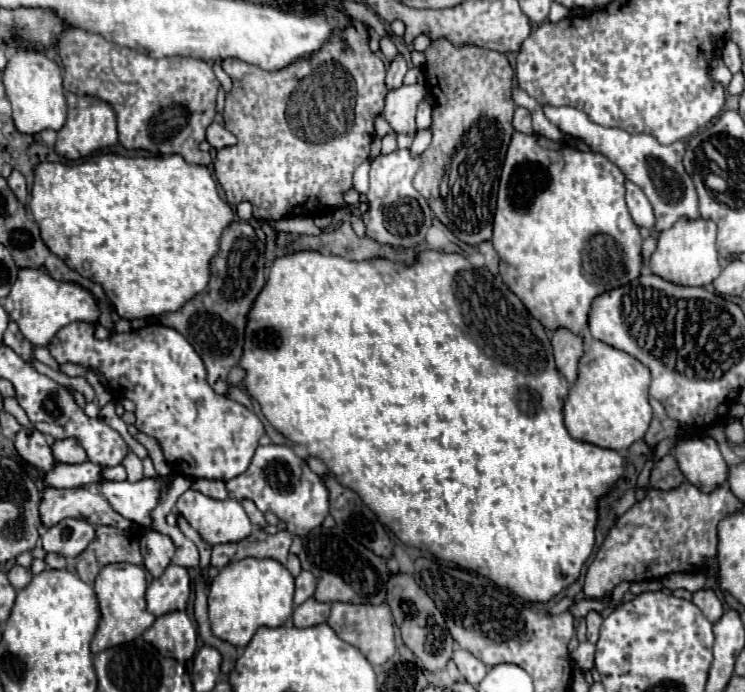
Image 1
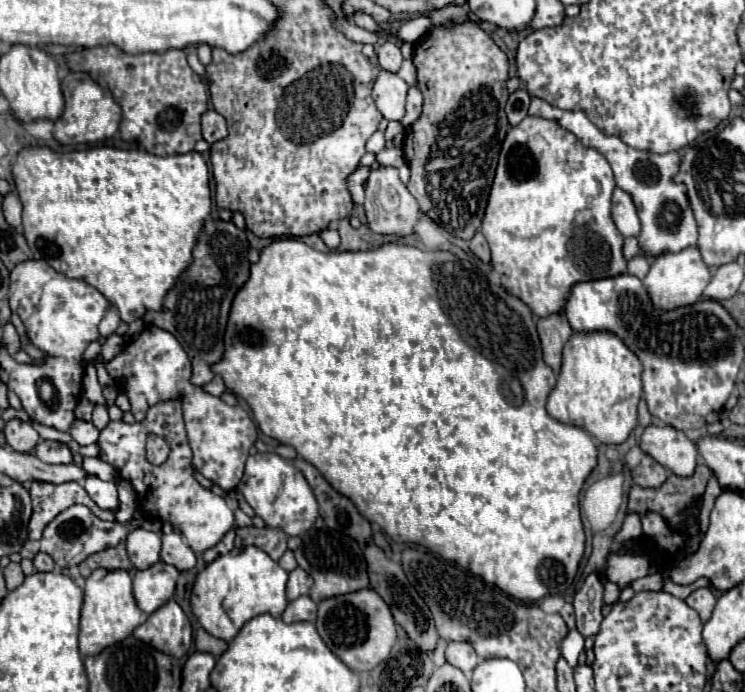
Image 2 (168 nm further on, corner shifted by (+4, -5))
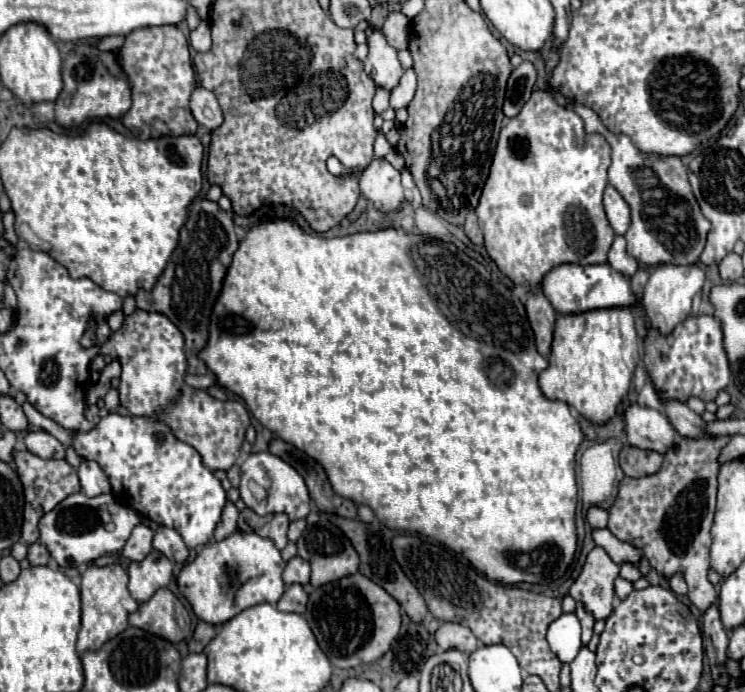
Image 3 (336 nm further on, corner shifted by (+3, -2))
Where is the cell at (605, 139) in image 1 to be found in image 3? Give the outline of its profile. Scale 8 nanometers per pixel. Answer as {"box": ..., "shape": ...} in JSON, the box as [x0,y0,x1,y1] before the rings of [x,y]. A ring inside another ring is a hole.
{"box":[565,103,711,267],"shape":[[[565,103],[565,107],[573,109],[583,119],[587,133],[599,133],[611,145],[609,183],[623,195],[623,199],[627,199],[627,205],[631,207],[631,227],[625,233],[627,251],[643,267],[659,263],[695,263],[705,247],[705,237],[711,229],[711,223],[699,211],[683,161],[679,157],[661,157],[639,151],[627,135],[615,135],[607,131],[601,119],[589,107],[579,103]]]}

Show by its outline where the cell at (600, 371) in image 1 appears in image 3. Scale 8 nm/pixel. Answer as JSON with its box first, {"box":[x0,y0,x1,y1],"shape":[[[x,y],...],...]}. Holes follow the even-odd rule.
{"box":[539,309,639,425],"shape":[[[597,309],[579,315],[559,315],[549,367],[539,373],[539,387],[551,401],[565,401],[587,421],[605,425],[631,389],[639,361],[639,335],[631,309]]]}

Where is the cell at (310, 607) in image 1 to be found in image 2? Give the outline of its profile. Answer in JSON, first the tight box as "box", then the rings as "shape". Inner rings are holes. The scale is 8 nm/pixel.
{"box":[282,596,316,624],"shape":[[[302,596],[302,598],[296,598],[294,602],[288,602],[286,610],[282,612],[282,620],[286,624],[290,622],[300,622],[300,620],[306,620],[306,622],[314,622],[316,618],[316,602],[310,598],[310,596]]]}

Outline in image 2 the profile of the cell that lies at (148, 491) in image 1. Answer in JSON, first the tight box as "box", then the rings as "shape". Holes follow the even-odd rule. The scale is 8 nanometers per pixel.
{"box":[84,476,118,510],"shape":[[[86,476],[84,488],[90,494],[90,498],[96,502],[102,510],[116,510],[118,506],[118,492],[114,488],[114,482],[104,482],[98,476]]]}

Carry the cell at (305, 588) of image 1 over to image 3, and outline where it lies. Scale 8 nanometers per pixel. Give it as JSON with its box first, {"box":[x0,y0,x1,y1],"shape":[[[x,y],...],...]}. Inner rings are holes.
{"box":[283,555,311,585],"shape":[[[297,555],[297,557],[293,557],[287,563],[287,567],[283,571],[283,581],[285,581],[285,585],[293,585],[293,583],[307,585],[309,583],[309,575],[311,575],[309,563],[303,561],[303,559],[299,559],[299,555]]]}

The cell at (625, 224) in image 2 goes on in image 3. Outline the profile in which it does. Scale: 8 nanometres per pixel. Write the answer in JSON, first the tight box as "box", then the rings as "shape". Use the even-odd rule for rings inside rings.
{"box":[603,185,631,235],"shape":[[[607,185],[605,193],[603,193],[603,205],[605,205],[605,213],[607,213],[607,219],[613,227],[613,231],[617,235],[625,235],[631,225],[631,209],[615,187]]]}

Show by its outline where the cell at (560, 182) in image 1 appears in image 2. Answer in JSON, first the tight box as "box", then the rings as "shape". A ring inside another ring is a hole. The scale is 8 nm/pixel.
{"box":[482,116,626,318],"shape":[[[526,116],[518,126],[512,126],[504,138],[504,144],[502,144],[502,150],[500,150],[500,158],[498,158],[498,168],[496,168],[496,176],[494,176],[494,182],[492,182],[492,190],[490,190],[490,198],[488,198],[488,206],[486,206],[486,212],[484,212],[484,220],[482,220],[482,234],[486,236],[488,240],[488,246],[490,246],[490,254],[492,254],[492,268],[500,274],[502,278],[502,286],[514,294],[516,298],[520,298],[522,302],[526,302],[526,306],[538,316],[538,318],[544,318],[548,314],[554,314],[554,312],[562,312],[564,310],[564,302],[568,298],[568,292],[570,292],[570,286],[574,282],[580,282],[580,280],[592,280],[592,278],[610,278],[610,276],[618,276],[626,270],[626,260],[622,256],[622,234],[616,230],[614,222],[612,222],[612,216],[610,216],[610,198],[612,198],[612,190],[616,188],[614,184],[614,174],[612,174],[612,168],[608,164],[608,160],[594,148],[588,148],[584,144],[578,142],[578,138],[568,132],[566,128],[562,128],[558,122],[554,120],[546,120],[546,118],[538,118],[538,116]],[[576,232],[582,232],[582,236],[578,236],[578,246],[580,246],[580,256],[572,256],[568,254],[568,244],[572,240],[572,236]]]}

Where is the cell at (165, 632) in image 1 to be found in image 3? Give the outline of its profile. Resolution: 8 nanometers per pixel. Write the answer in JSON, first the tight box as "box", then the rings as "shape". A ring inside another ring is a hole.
{"box":[129,589,191,645],"shape":[[[159,589],[147,603],[141,603],[139,609],[129,615],[129,623],[133,627],[139,627],[139,629],[143,629],[147,633],[153,633],[153,635],[157,635],[157,637],[161,637],[169,643],[175,643],[175,645],[191,635],[189,611],[169,589]]]}

